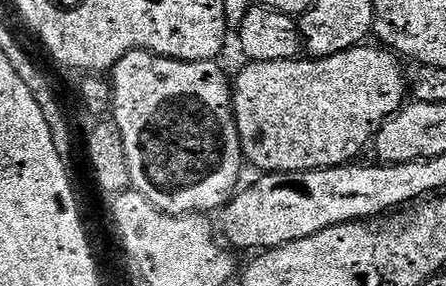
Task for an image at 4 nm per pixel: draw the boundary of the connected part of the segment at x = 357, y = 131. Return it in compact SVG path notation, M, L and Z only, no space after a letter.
M360 45L358 47L354 47L353 49L349 49L345 53L337 53L333 57L325 57L324 59L312 59L310 57L302 57L303 59L290 59L290 57L281 58L279 61L269 61L268 63L253 63L248 62L246 64L247 68L244 69L243 72L240 73L239 76L234 76L233 79L233 102L235 104L235 124L237 125L237 129L239 130L239 140L241 141L241 145L243 146L243 157L244 160L248 164L251 163L255 167L260 167L258 170L263 173L274 173L276 171L320 171L321 169L325 169L326 167L341 167L347 164L350 164L352 161L358 160L360 158L359 150L362 149L363 146L370 144L372 140L374 140L375 134L379 131L379 128L383 126L384 123L387 122L391 116L397 114L399 112L399 108L404 106L405 96L409 91L409 83L405 78L403 79L403 67L404 64L400 62L398 58L390 50L384 49L382 46L374 45L375 47L371 47L372 45Z

